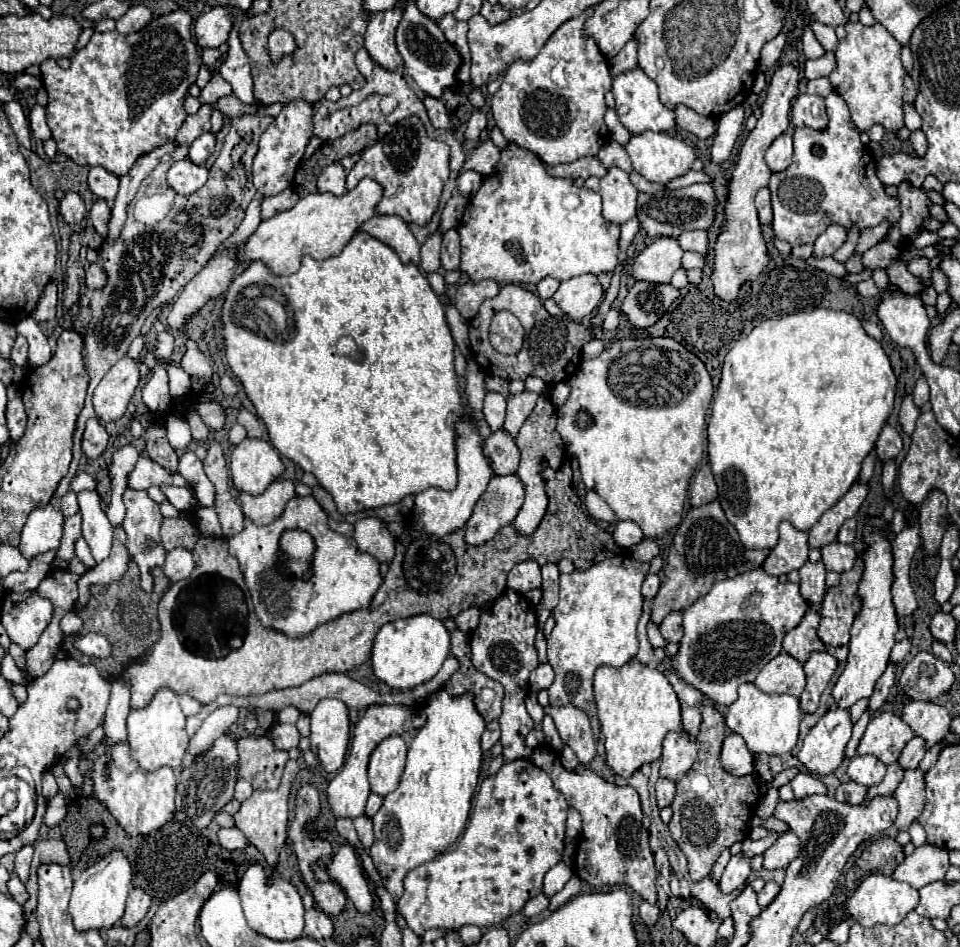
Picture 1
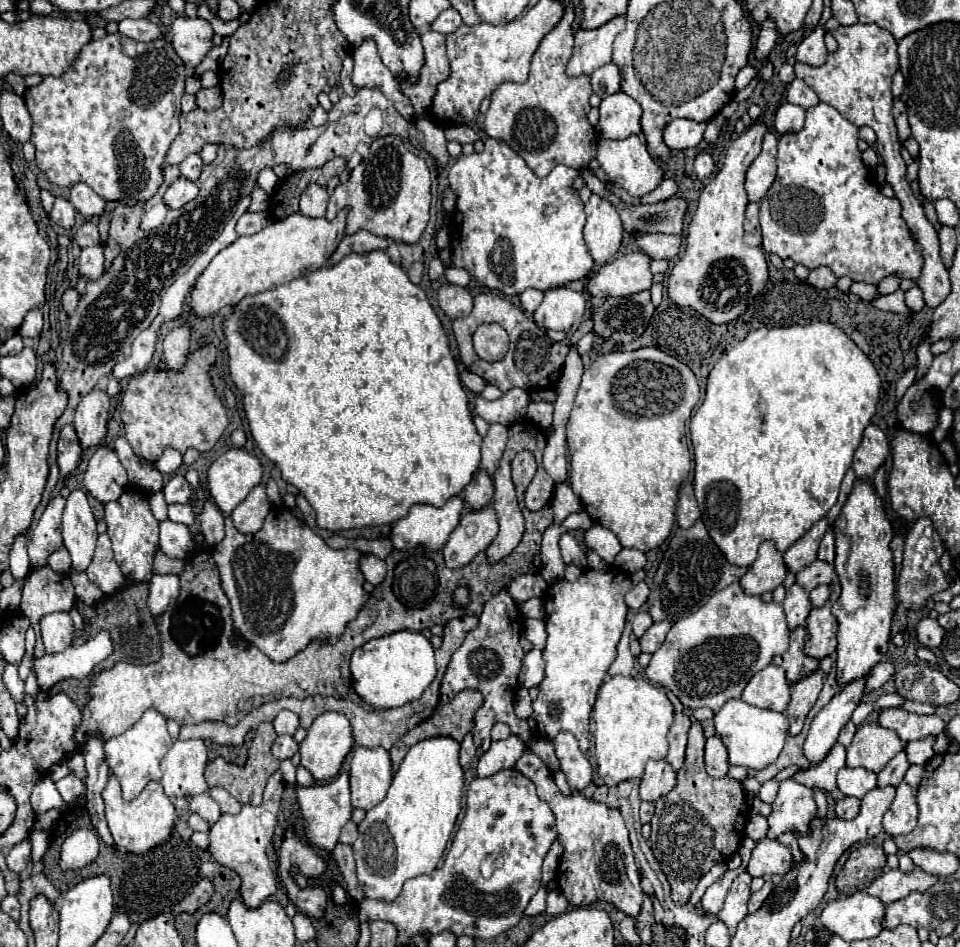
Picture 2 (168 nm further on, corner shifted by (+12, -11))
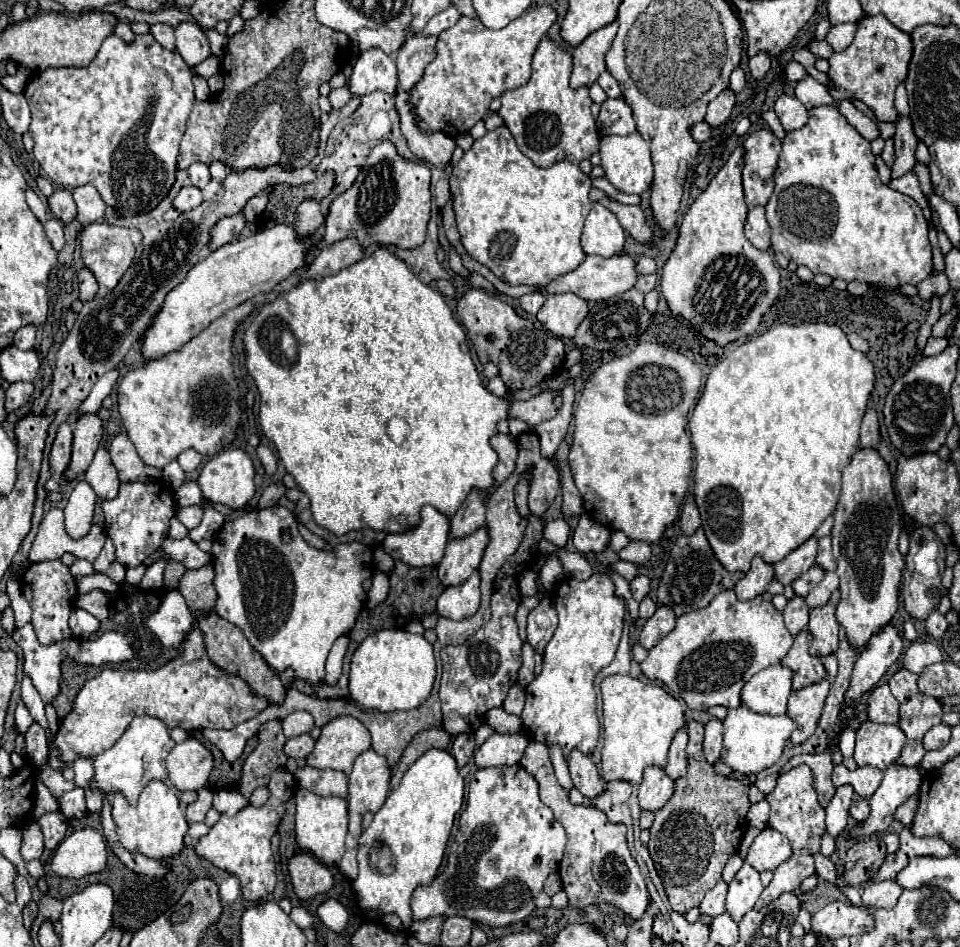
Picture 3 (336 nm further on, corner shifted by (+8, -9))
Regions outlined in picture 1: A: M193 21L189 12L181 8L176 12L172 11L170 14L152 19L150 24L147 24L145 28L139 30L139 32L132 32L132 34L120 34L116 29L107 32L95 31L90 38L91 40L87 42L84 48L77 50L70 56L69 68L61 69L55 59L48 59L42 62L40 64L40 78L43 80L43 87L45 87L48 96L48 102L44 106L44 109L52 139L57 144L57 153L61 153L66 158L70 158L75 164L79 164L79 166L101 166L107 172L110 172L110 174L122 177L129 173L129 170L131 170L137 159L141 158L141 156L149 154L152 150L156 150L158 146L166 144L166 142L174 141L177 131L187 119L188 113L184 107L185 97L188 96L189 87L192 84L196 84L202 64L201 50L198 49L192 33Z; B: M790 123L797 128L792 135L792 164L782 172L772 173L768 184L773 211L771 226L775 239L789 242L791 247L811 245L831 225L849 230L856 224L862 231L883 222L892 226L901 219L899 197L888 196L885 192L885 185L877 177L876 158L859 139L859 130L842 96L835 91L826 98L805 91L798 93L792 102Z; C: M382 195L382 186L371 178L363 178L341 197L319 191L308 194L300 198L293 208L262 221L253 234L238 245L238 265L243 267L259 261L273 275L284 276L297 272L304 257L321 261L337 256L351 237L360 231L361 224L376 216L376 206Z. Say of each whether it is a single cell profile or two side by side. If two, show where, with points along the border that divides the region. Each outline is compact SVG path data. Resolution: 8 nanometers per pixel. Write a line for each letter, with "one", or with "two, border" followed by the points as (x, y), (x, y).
A: one
B: two, border (824, 98), (824, 109), (827, 117), (826, 125), (822, 129), (807, 126), (797, 128)
C: one

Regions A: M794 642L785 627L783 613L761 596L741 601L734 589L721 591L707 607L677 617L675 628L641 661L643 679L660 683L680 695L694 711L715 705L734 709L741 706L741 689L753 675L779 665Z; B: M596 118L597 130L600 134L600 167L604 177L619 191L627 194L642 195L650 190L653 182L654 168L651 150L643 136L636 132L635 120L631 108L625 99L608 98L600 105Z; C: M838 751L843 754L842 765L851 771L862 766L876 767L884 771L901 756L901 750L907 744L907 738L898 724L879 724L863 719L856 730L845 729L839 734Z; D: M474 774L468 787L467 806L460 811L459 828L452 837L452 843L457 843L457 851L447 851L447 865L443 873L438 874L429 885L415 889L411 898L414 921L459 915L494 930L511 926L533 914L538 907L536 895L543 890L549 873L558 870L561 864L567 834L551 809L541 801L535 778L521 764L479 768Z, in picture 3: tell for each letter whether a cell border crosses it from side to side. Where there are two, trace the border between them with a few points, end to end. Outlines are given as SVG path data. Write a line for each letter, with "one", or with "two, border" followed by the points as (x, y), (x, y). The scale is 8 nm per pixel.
A: one
B: two, border (635, 132), (623, 135), (603, 134), (600, 136)
C: two, border (856, 730), (853, 757), (858, 765)
D: one

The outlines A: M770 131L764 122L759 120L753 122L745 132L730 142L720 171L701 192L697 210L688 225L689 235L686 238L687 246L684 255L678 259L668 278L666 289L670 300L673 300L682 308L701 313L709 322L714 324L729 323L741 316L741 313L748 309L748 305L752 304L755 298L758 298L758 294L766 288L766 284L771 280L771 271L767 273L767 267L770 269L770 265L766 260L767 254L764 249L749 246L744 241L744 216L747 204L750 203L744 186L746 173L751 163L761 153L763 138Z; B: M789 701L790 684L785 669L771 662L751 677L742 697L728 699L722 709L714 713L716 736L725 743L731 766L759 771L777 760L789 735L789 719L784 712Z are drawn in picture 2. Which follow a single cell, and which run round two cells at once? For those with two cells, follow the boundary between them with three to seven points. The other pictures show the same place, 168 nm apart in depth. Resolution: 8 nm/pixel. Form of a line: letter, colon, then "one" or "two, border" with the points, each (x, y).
A: one
B: two, border (739, 698), (760, 708), (770, 708), (783, 712)

